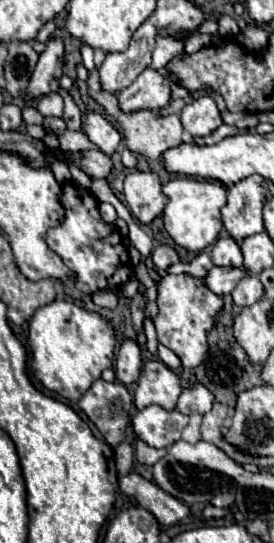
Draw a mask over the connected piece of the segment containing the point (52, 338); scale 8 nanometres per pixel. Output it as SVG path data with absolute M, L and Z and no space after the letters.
M56 299L38 307L28 323L28 345L32 353L32 373L48 389L70 403L78 403L104 369L114 365L116 337L106 317L88 311L72 301Z

